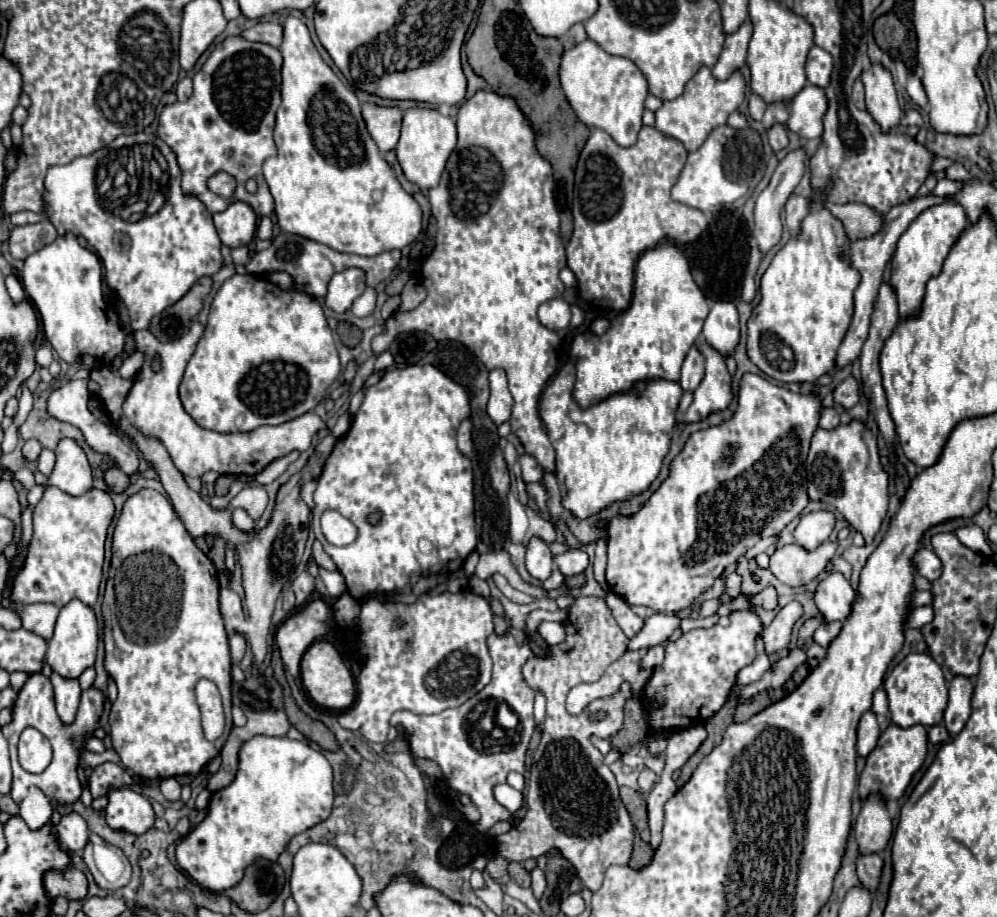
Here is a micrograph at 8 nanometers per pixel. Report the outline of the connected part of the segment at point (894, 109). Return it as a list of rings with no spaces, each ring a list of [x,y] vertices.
[[[871,64],[869,70],[863,70],[861,82],[865,86],[867,112],[875,118],[881,130],[889,132],[893,126],[899,124],[901,118],[901,108],[893,90],[891,72],[881,64]]]

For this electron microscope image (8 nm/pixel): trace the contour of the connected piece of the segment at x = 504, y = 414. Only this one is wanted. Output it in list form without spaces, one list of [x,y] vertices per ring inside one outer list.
[[[501,368],[491,370],[489,386],[491,386],[491,396],[489,396],[489,404],[487,404],[487,414],[499,426],[511,418],[511,408],[513,408],[513,396],[509,392],[509,382],[507,382],[505,370],[501,370]]]

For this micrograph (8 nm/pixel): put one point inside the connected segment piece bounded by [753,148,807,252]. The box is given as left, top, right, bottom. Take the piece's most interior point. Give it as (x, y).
(767, 231)

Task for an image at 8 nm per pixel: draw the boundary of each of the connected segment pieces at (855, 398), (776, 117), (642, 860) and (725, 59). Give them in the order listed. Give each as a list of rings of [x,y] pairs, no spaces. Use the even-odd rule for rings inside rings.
[[[853,376],[845,378],[837,388],[835,388],[835,402],[839,402],[843,408],[851,408],[859,402],[859,384]]]
[[[773,102],[773,104],[769,104],[767,110],[765,110],[763,124],[765,124],[765,128],[769,128],[769,126],[775,124],[775,122],[785,124],[787,118],[789,118],[789,104],[787,104],[787,102]]]
[[[637,838],[629,866],[631,866],[631,868],[643,868],[643,866],[647,866],[647,864],[651,862],[653,854],[655,854],[653,848],[651,848],[647,842],[643,842],[641,838]]]
[[[745,20],[737,32],[727,34],[719,62],[713,66],[715,78],[719,78],[719,80],[729,78],[735,70],[739,70],[745,64],[749,40],[751,40],[751,22],[749,20]]]

